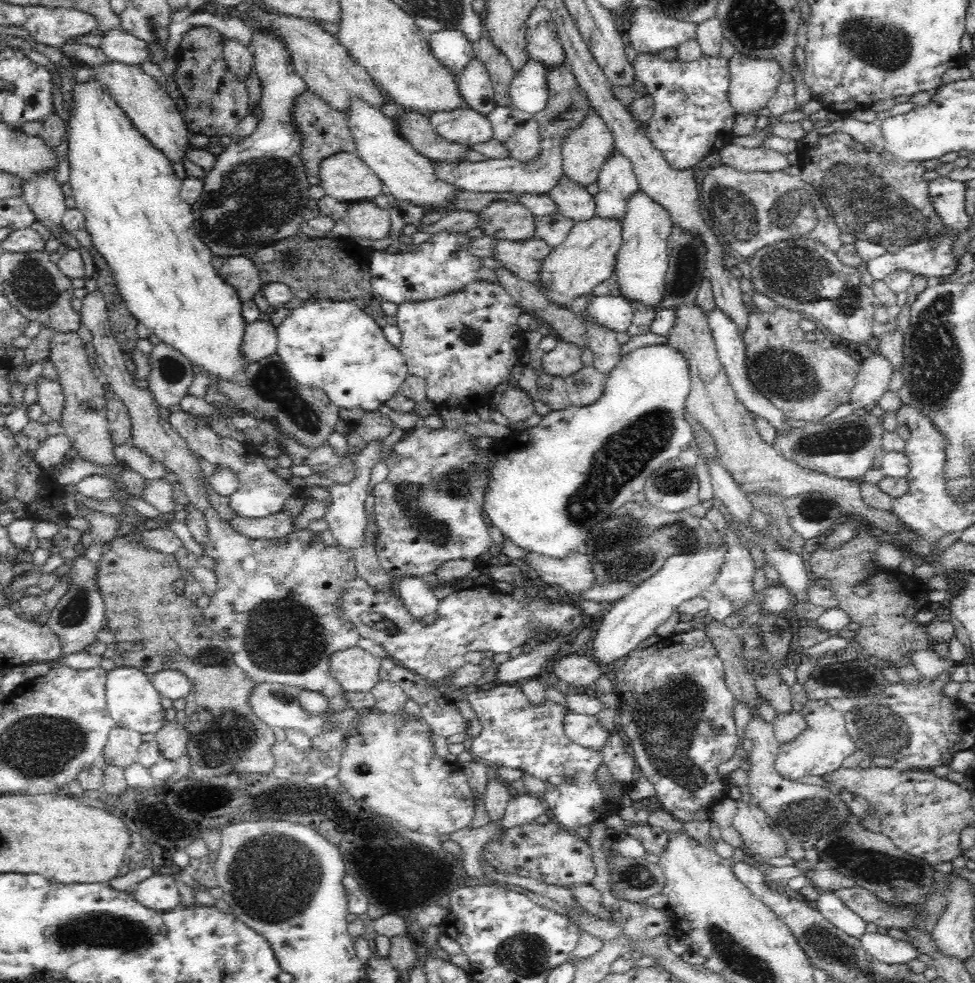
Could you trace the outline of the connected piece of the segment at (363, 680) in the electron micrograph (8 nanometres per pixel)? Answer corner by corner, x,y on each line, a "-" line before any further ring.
356,645
334,652
329,658
331,674
345,692
371,692
380,682
381,658

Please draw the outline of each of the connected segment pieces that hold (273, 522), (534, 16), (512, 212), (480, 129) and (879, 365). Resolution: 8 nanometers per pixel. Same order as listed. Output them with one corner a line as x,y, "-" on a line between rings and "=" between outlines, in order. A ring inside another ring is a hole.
282,510
282,512
264,519
248,519
234,516
228,524
236,532
254,540
278,540
296,531
296,525
294,525
296,519
297,517
292,516
290,512
=
539,4
530,15
525,48
529,58
541,62
547,69
565,63
566,51
548,9
=
494,201
483,208
478,217
478,228
496,240
522,241
533,239
535,215
523,204
=
464,106
427,113
432,127
443,139
470,147
494,136
490,121
472,107
=
872,354
860,366
856,384
850,392
852,410
877,404
880,396
889,390
895,367
882,354

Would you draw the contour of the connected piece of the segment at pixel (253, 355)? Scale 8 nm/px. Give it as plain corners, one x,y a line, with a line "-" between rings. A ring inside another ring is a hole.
256,320
247,324
243,332
243,344
240,352
244,352
244,361
256,363
262,358
275,354
278,344
276,327
271,321

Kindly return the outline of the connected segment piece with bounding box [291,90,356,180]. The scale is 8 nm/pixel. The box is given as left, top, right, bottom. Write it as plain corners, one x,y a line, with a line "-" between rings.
304,91
299,94
295,100
292,120
295,127
299,129
299,135
303,137
303,144
300,151
303,164
306,164
307,175
312,179
318,178
320,172
320,162
324,158
338,154
339,152
354,153
356,150
356,141
354,141
351,128
348,128
345,113
338,112
327,102
324,102
318,95
312,91

